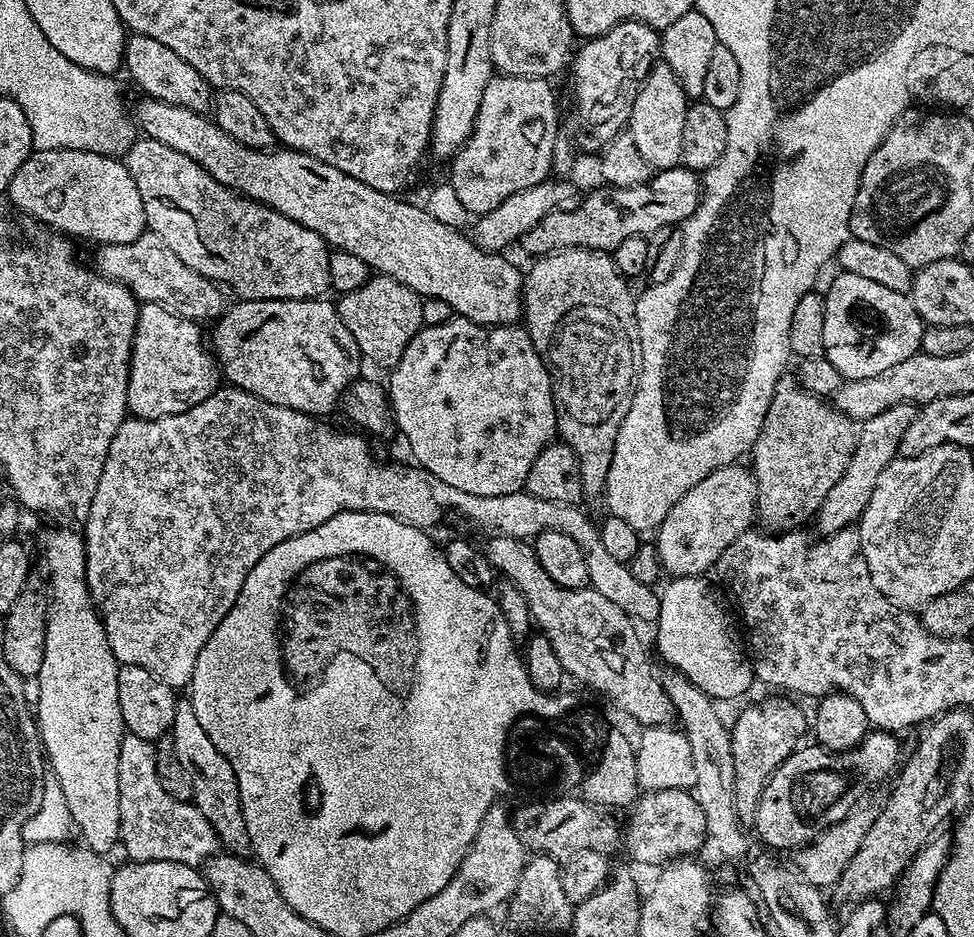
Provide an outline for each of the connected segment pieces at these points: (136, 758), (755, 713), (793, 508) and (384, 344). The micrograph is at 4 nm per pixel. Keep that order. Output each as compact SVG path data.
M131 734L120 737L118 750L118 806L120 807L120 838L129 861L178 862L193 866L203 865L221 851L216 832L202 818L196 805L178 798L170 798L158 783L156 773L156 746Z
M772 694L761 704L752 704L740 712L736 725L731 725L734 774L736 775L736 804L741 821L755 817L768 779L801 747L804 735L810 732L810 716L803 712L788 694Z
M783 374L778 382L772 385L772 401L766 410L766 418L762 422L762 430L752 447L751 459L756 459L754 475L763 493L772 495L772 504L784 516L792 520L808 520L817 515L830 490L842 474L846 474L846 466L850 466L850 458L856 449L857 425L839 407L832 408L827 399L809 392L799 379L790 374Z
M373 275L364 284L343 293L334 305L346 330L350 330L354 338L359 355L364 358L369 356L384 370L395 367L410 340L424 327L422 298L393 276Z

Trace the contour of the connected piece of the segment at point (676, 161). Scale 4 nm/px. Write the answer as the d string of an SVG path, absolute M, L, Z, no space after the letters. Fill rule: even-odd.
M663 62L655 64L634 98L634 106L626 125L626 130L637 143L642 158L646 158L653 170L675 168L681 163L682 130L686 126L689 103L690 97L670 65Z

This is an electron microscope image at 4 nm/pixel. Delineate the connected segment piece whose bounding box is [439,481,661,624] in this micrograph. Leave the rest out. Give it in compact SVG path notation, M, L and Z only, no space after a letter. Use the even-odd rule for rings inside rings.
M439 481L439 489L442 490L442 497L445 497L455 509L459 508L462 513L478 522L501 528L503 537L512 536L518 540L532 540L544 531L558 532L572 537L586 558L589 587L611 600L613 604L620 606L624 611L629 611L638 620L640 618L648 624L655 623L660 615L661 599L657 595L655 597L650 589L638 582L627 565L621 564L607 553L602 545L597 523L593 523L587 514L579 509L579 505L538 498L536 495L530 495L526 490L500 498L478 498L476 495L458 491L442 481Z

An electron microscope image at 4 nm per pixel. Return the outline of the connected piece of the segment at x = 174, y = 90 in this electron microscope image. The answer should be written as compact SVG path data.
M129 35L124 42L123 67L126 72L128 68L133 82L144 91L145 97L182 106L191 112L204 114L209 111L213 89L204 81L202 74L198 74L198 70L190 66L190 62L182 62L182 58L178 58L178 54L170 50L170 46L162 46L158 38Z

